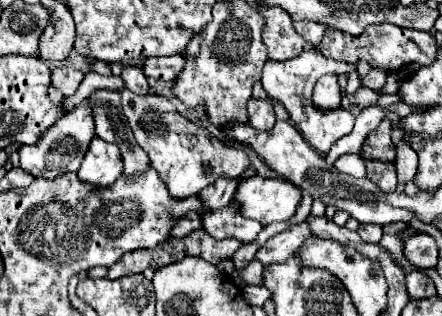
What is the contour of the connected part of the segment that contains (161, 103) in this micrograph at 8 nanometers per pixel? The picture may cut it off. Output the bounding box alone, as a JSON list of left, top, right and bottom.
[122,90,250,198]

